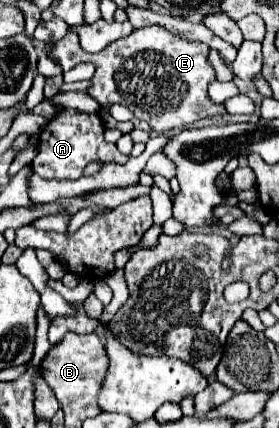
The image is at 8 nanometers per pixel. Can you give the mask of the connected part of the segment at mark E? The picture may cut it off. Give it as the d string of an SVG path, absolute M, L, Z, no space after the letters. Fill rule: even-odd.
M151 25L135 29L129 37L109 43L95 55L85 53L77 33L69 31L61 41L47 45L47 53L61 67L73 67L83 61L93 63L95 75L91 79L89 95L101 105L119 103L129 107L137 119L145 119L157 133L225 113L223 105L217 107L207 97L207 85L215 79L215 71L205 59L205 45L201 41L181 39L163 27Z

